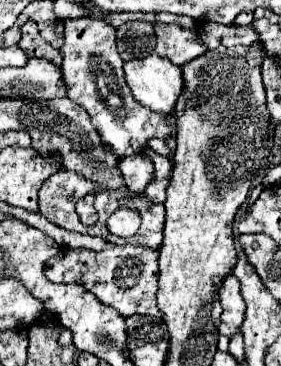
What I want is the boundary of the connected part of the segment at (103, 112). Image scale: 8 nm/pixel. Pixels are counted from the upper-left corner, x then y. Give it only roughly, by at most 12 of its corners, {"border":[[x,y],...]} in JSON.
{"border":[[65,19],[67,97],[89,113],[119,159],[167,115],[133,99],[115,29],[105,19]]}

